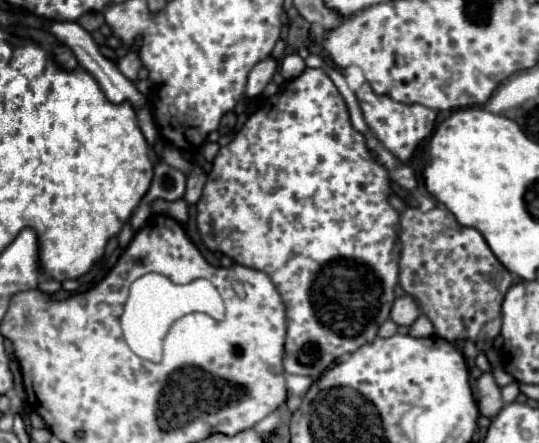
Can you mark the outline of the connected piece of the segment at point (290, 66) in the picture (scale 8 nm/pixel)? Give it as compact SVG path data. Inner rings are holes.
M288 55L280 63L280 75L284 77L284 81L296 79L304 69L306 69L306 65L304 65L304 61L302 61L300 55Z

